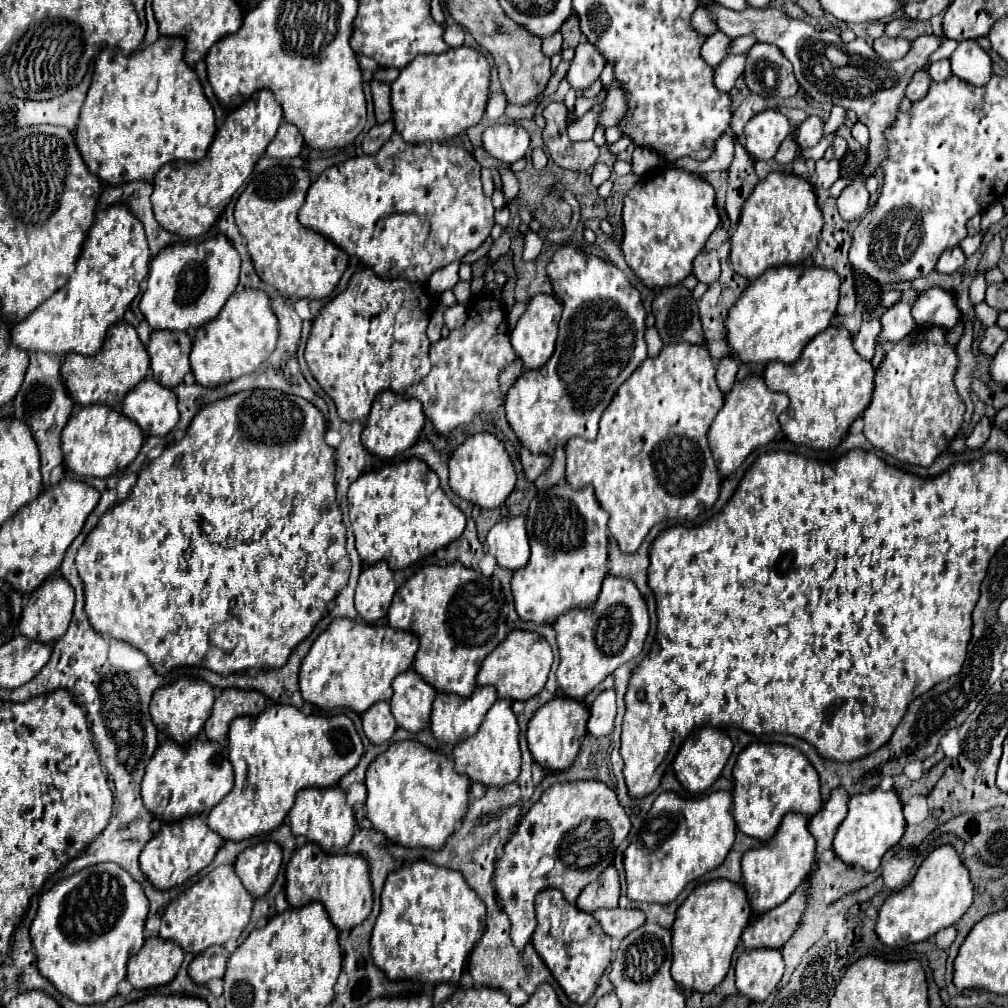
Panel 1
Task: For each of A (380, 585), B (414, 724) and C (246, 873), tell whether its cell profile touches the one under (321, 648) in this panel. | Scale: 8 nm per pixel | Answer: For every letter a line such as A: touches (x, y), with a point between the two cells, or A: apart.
A: touches (366, 621)
B: touches (392, 681)
C: apart

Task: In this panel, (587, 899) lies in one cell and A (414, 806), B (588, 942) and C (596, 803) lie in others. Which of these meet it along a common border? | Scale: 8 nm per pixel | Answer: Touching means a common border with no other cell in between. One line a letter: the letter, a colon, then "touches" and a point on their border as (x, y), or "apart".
A: apart
B: touches (582, 910)
C: touches (592, 882)

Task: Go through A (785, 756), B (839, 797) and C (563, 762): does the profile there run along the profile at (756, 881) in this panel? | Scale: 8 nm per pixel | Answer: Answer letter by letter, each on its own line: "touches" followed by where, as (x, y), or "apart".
A: touches (782, 821)
B: touches (815, 843)
C: apart

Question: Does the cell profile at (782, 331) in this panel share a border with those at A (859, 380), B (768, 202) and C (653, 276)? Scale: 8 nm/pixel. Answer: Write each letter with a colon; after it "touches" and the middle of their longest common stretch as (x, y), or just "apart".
A: touches (801, 350)
B: touches (776, 266)
C: apart

